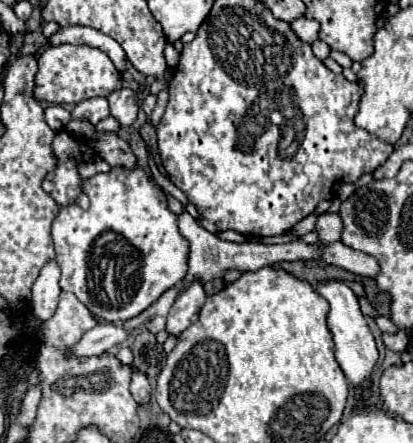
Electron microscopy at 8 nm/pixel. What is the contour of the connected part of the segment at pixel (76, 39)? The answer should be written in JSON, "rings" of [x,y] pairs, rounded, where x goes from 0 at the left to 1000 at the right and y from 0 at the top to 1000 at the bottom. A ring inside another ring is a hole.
{"rings":[[[165,56],[165,61],[145,61],[126,84],[116,84],[121,102],[155,102],[155,97],[174,97],[174,102],[218,102],[232,106],[242,115],[252,115],[271,142],[281,147],[286,160],[305,156],[305,129],[295,106],[262,79],[223,65],[223,61],[199,61],[199,56]]]}

